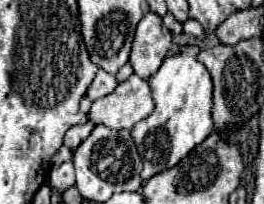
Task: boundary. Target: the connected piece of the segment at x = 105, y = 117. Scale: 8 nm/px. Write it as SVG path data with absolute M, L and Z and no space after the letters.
M132 73L110 95L92 103L88 119L94 125L106 125L108 129L132 129L152 111L154 101L150 95L148 81Z

